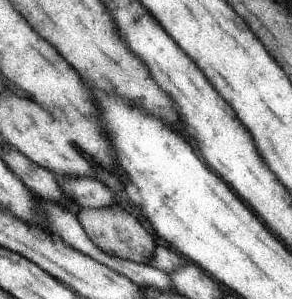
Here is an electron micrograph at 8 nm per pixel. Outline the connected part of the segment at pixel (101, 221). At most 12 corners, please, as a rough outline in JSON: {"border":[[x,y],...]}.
{"border":[[118,203],[80,208],[96,247],[147,264],[156,247],[136,216]]}

